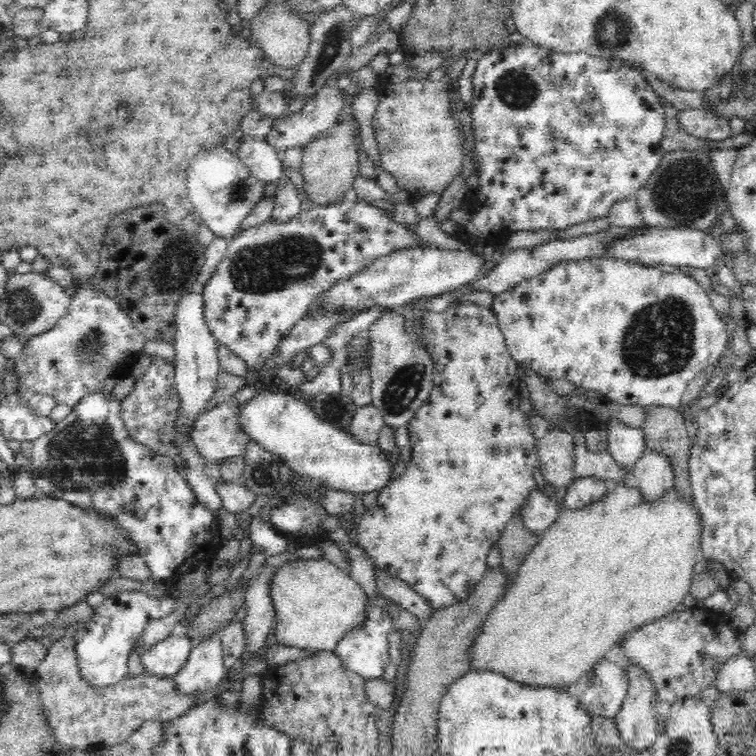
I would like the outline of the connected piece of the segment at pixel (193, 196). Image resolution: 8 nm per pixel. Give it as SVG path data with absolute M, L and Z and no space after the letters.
M212 147L193 156L187 168L187 191L191 203L215 235L231 239L238 224L264 197L264 186L252 177L244 161L225 147Z

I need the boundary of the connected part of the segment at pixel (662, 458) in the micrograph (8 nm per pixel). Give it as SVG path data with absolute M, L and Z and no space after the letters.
M647 448L644 454L641 454L640 458L635 462L633 466L633 474L636 477L634 484L642 488L642 493L646 494L646 498L649 500L655 500L666 493L667 490L676 486L676 474L670 457L659 448Z

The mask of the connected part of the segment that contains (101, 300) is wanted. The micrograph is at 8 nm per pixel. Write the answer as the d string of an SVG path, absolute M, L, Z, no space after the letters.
M84 283L70 296L69 307L58 324L51 331L31 337L29 346L16 356L16 377L28 387L29 392L50 394L57 404L65 402L73 407L83 396L92 392L112 393L117 381L130 372L130 366L136 360L136 354L142 353L145 342L145 336L114 298L108 298L104 292L94 288L94 284Z

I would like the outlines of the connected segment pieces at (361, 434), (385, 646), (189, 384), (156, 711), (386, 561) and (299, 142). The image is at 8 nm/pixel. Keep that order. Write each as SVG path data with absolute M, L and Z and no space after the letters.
M372 404L357 408L350 424L350 432L358 441L376 445L384 425L383 414Z
M378 595L376 599L370 600L370 622L364 628L358 628L356 632L350 632L338 643L335 651L342 657L346 666L357 672L363 679L380 678L385 673L386 667L391 663L389 655L389 642L386 637L391 630L392 619L384 610L384 598Z
M190 293L182 300L177 310L177 333L172 342L175 347L175 387L181 398L181 418L183 422L192 422L203 413L204 404L210 400L216 388L216 380L222 371L219 354L218 340L210 330L205 317L205 304L203 296Z
M61 632L57 639L53 638L33 676L41 688L41 700L49 711L53 728L56 728L57 739L82 749L125 743L144 722L175 721L199 701L198 698L178 695L171 678L158 678L144 672L136 676L126 672L126 676L112 684L97 684L81 672L76 637Z
M476 304L460 305L457 307L448 307L445 311L439 313L423 313L423 334L422 338L427 339L427 347L433 356L435 362L434 390L430 398L418 409L414 418L409 422L409 431L411 436L410 445L413 445L413 457L407 465L403 478L394 480L384 492L380 492L376 503L368 507L362 520L357 534L362 541L362 547L370 553L370 557L378 562L377 566L385 568L391 575L405 580L414 592L422 596L432 610L450 606L466 600L477 584L482 580L487 570L487 555L498 544L502 530L506 524L519 513L522 504L530 495L532 490L536 489L534 472L539 466L537 455L537 439L530 432L530 415L520 410L520 378L518 371L519 362L510 352L509 345L506 342L505 333L502 332L498 319L489 307L481 307Z
M336 86L322 87L312 100L306 100L304 106L298 112L285 113L281 117L276 117L270 133L264 142L269 145L276 153L282 154L286 150L308 145L320 132L334 126L338 122L337 117L342 113L344 106L342 95Z

